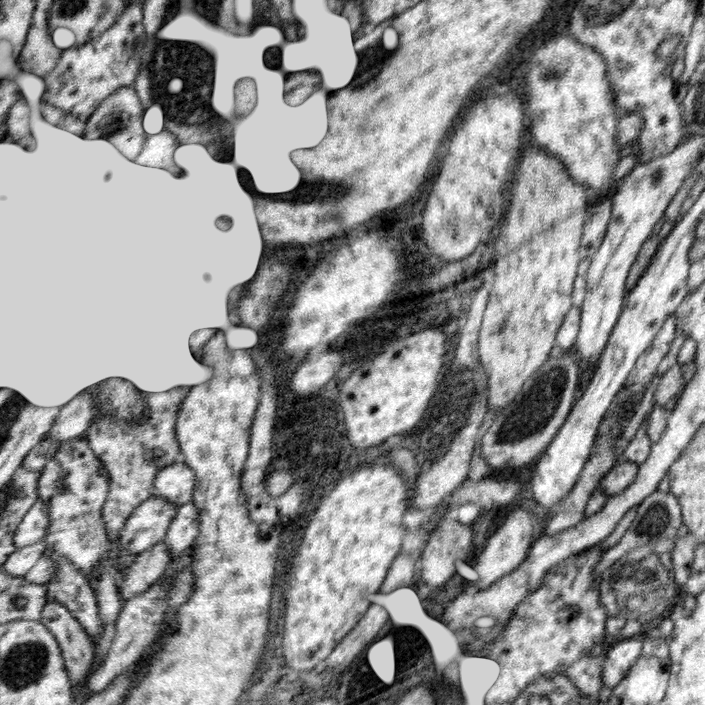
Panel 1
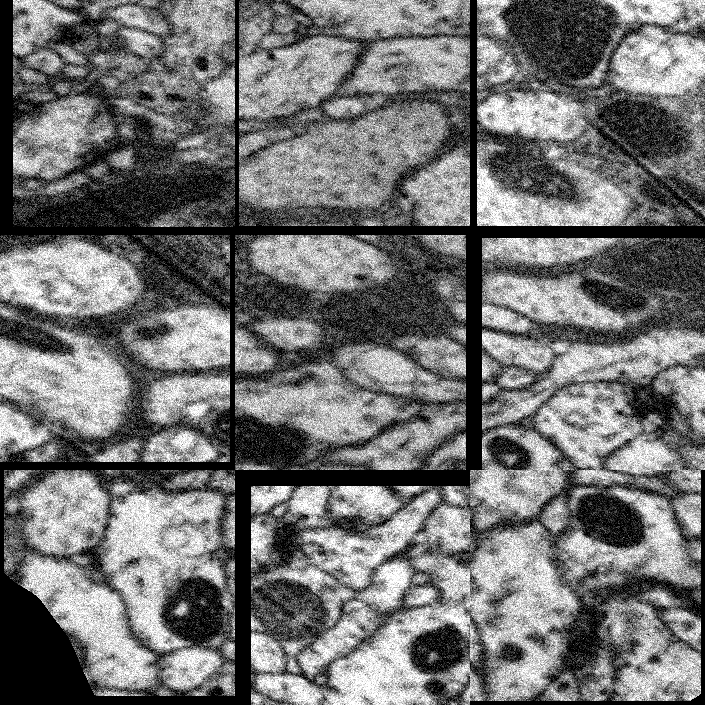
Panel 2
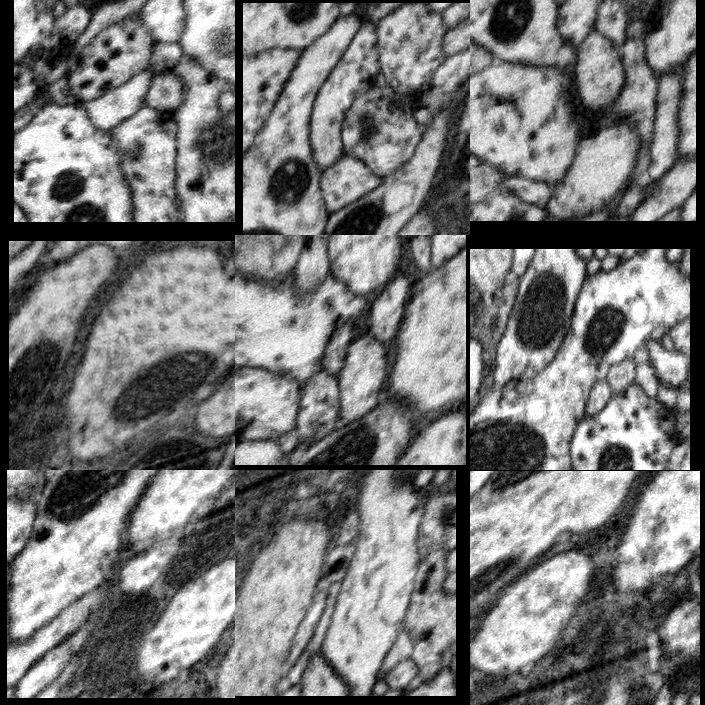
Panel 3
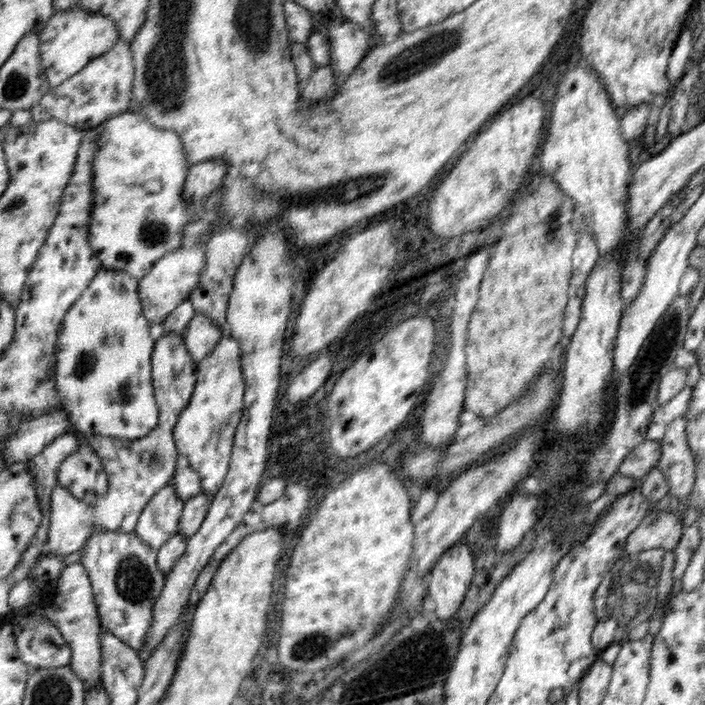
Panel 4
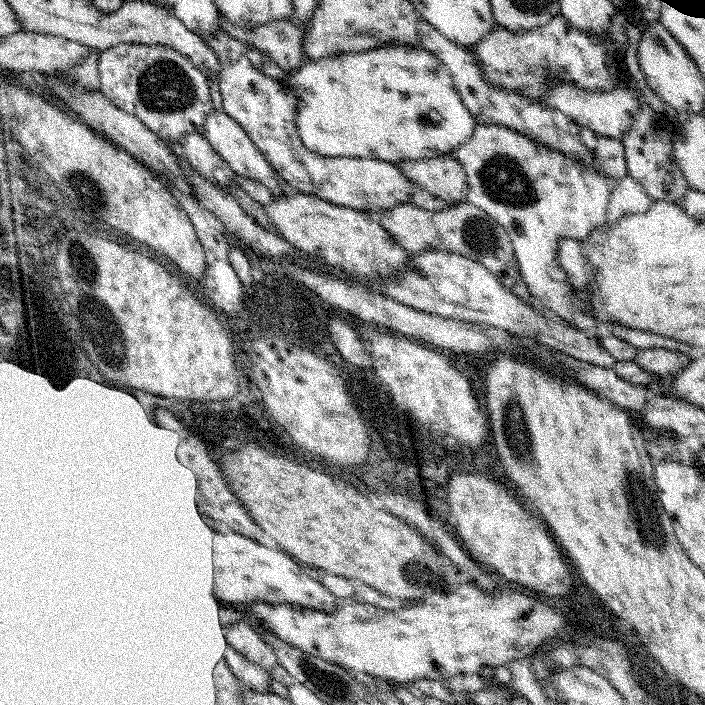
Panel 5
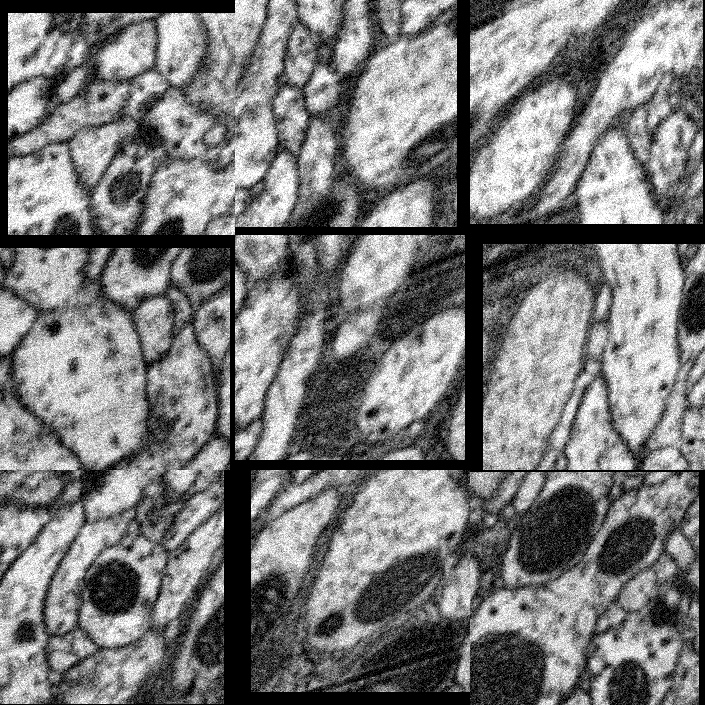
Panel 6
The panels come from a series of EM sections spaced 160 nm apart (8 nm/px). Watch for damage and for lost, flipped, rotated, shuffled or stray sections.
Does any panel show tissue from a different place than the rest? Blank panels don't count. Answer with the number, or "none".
none

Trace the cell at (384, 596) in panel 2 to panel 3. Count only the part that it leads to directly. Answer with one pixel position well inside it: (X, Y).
(614, 19)

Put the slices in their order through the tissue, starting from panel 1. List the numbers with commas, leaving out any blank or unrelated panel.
1, 4, 5, 6, 3, 2

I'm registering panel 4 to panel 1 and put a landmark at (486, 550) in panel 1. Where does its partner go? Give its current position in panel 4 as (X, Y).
(486, 557)

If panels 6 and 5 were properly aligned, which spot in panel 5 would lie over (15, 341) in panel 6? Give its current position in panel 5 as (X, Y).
(434, 30)

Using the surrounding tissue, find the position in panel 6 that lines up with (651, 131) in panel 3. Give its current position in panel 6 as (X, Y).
(210, 396)

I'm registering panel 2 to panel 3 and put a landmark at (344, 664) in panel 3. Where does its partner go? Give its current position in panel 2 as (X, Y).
(300, 84)

